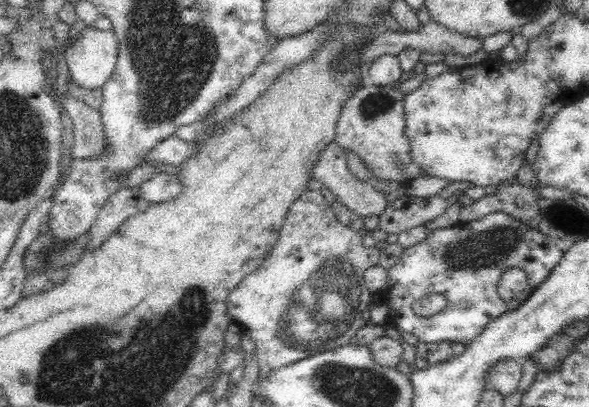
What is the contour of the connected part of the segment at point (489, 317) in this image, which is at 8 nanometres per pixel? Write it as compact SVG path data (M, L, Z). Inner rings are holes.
M500 211L492 212L492 214L481 220L464 224L459 223L458 225L432 231L426 242L404 249L396 264L388 269L387 286L378 292L383 300L388 300L388 303L390 303L388 306L383 305L388 311L386 324L390 322L390 324L414 334L420 342L429 345L444 341L460 342L464 345L470 344L474 338L482 334L482 330L486 326L489 326L502 314L508 313L512 309L518 309L522 302L534 292L534 289L546 280L546 277L552 272L552 269L559 263L564 254L556 247L554 240L550 238L546 229L538 232ZM507 268L520 268L526 273L526 279L528 279L528 288L521 293L519 298L515 298L508 303L504 302L497 289L498 279ZM432 293L445 296L447 306L432 317L416 315L413 310L415 302Z

